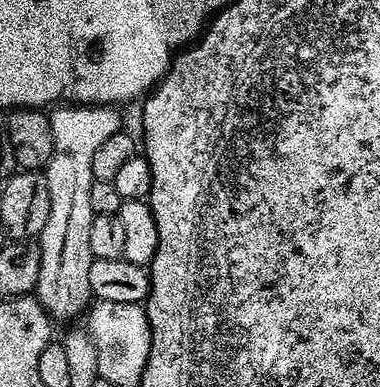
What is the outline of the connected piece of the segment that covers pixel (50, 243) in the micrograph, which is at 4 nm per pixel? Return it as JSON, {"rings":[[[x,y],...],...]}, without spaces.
{"rings":[[[66,102],[55,107],[53,111],[49,113],[49,117],[54,149],[52,158],[46,163],[44,169],[48,182],[50,209],[48,210],[48,222],[44,222],[42,235],[36,240],[40,250],[40,268],[33,295],[40,302],[44,311],[50,315],[51,321],[58,322],[58,320],[70,320],[73,316],[80,315],[79,317],[81,317],[92,303],[88,286],[88,266],[95,260],[92,250],[88,250],[88,226],[92,226],[92,218],[96,215],[90,201],[92,182],[95,179],[92,174],[92,154],[96,154],[97,148],[107,138],[120,131],[123,124],[121,118],[118,117],[119,109],[105,104],[76,105]]]}

